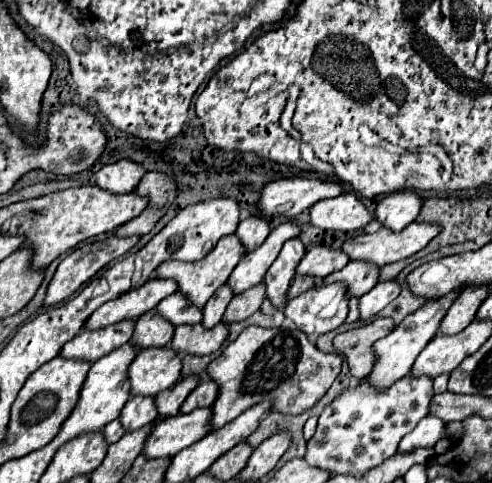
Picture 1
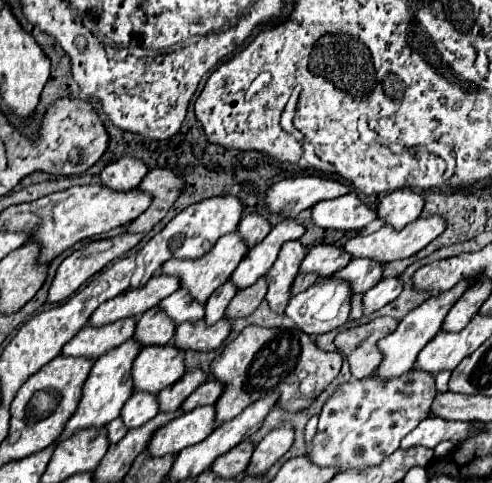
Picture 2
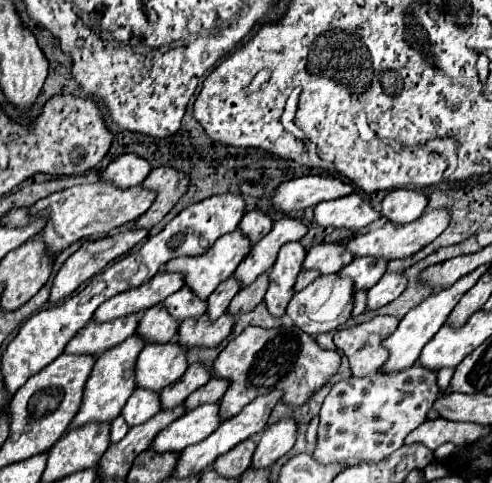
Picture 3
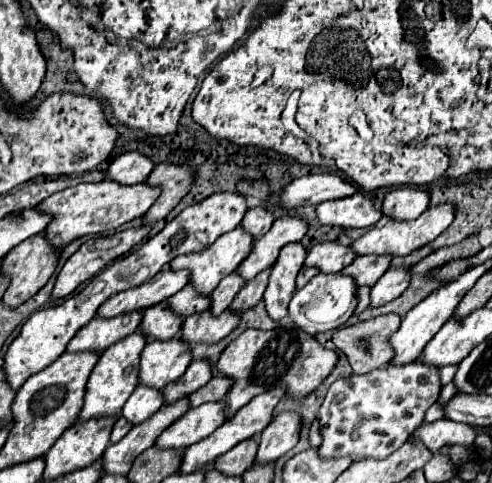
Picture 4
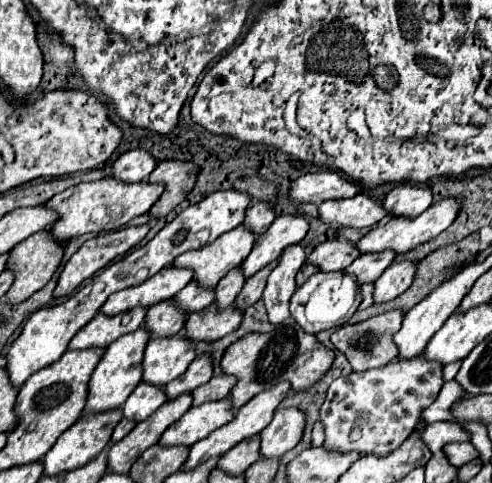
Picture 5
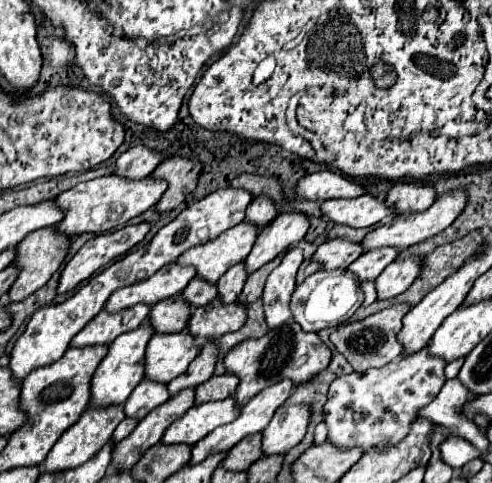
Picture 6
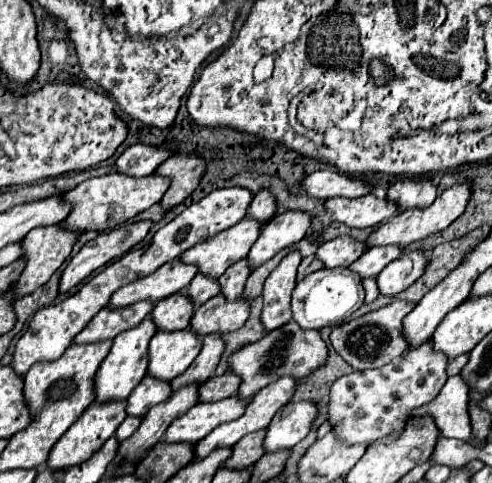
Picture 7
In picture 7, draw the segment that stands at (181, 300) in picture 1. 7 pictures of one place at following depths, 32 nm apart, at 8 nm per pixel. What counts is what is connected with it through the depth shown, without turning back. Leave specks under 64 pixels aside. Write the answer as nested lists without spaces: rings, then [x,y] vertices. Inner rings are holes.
[[[196,274],[194,280],[188,286],[188,296],[192,298],[192,302],[196,304],[204,304],[206,300],[210,300],[212,296],[216,296],[220,292],[220,284],[218,280],[206,276],[206,274]]]

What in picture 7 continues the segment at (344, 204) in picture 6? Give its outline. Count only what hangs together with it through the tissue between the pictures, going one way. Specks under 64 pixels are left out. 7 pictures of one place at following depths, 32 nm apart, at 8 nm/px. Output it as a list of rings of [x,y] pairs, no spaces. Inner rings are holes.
[[[374,194],[360,198],[328,198],[324,206],[334,214],[336,222],[350,228],[370,228],[398,214],[398,206],[394,202],[386,198],[380,200]]]

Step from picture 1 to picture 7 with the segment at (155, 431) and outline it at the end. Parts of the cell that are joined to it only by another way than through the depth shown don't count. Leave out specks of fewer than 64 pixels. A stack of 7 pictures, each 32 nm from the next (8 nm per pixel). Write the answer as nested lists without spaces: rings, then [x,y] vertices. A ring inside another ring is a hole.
[[[230,396],[218,402],[198,402],[170,424],[164,440],[196,444],[204,436],[208,436],[216,426],[240,418],[246,406],[248,402],[240,400],[240,396]]]

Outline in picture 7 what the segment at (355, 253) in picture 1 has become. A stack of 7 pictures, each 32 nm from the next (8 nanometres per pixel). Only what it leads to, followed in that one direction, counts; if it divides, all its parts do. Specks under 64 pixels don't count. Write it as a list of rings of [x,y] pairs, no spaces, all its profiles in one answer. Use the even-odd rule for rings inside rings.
[[[464,180],[464,182],[456,182],[454,186],[446,188],[436,200],[432,206],[426,206],[426,208],[408,208],[404,212],[398,212],[394,218],[390,218],[388,222],[384,222],[370,238],[368,238],[368,246],[380,246],[380,244],[400,244],[402,248],[412,244],[412,242],[418,242],[422,240],[424,236],[430,236],[430,234],[436,234],[444,228],[448,228],[466,208],[468,200],[470,200],[470,192],[472,192],[472,182],[470,180]]]

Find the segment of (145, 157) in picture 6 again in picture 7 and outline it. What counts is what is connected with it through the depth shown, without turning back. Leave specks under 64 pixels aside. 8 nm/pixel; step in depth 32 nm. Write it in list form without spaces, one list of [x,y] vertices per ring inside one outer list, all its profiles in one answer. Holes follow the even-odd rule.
[[[132,144],[116,160],[116,170],[118,172],[124,172],[128,176],[136,176],[136,178],[148,176],[150,172],[154,172],[172,154],[174,154],[172,150],[162,148],[162,146]]]

